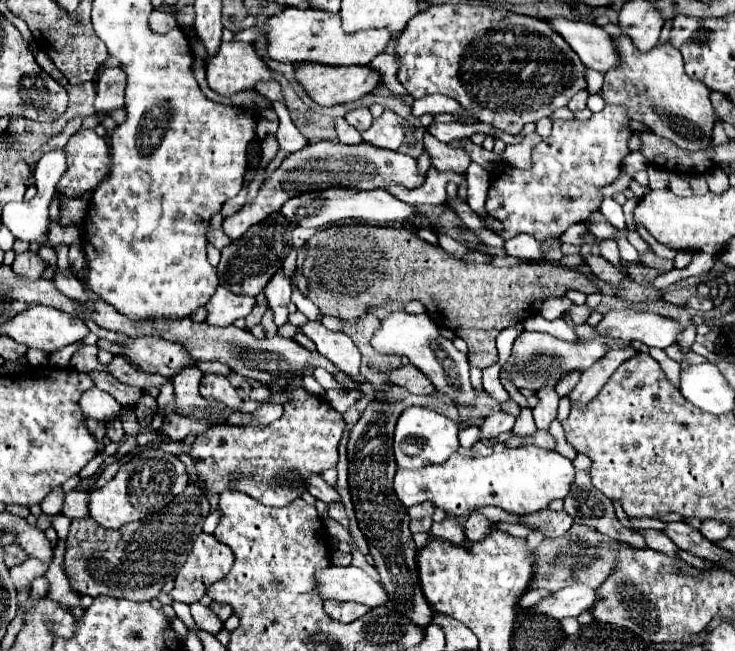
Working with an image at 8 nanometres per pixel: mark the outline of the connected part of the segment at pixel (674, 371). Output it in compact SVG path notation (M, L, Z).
M650 348L650 354L658 360L658 364L662 366L662 370L664 370L664 374L668 376L668 380L678 388L678 376L680 376L680 364L676 362L676 360L672 360L672 358L668 358L666 356L666 352L664 350L660 350L660 348Z

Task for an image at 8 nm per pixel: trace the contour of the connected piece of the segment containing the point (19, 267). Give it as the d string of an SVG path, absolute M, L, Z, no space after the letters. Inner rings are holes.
M24 252L20 256L16 256L14 264L12 264L12 270L20 276L20 278L26 278L26 280L36 280L40 278L40 274L44 272L44 264L40 260L40 256L32 256L30 252Z

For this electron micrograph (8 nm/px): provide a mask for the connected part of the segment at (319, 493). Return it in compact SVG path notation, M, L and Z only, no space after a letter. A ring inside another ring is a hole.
M312 476L312 478L308 480L308 492L310 492L316 500L322 500L322 502L326 502L326 504L342 502L340 496L338 496L338 492L336 492L332 486L328 486L320 476Z

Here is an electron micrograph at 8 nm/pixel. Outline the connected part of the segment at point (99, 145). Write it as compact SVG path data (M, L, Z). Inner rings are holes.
M80 128L64 146L66 172L56 184L56 190L68 198L80 198L92 192L110 170L110 150L102 136L92 128Z

